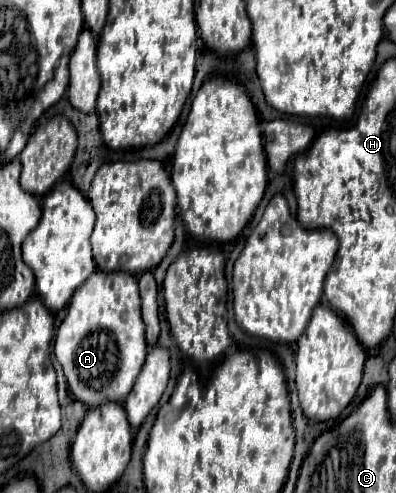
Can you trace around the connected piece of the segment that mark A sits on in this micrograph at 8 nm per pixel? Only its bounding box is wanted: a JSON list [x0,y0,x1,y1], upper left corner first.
[53,270,147,406]

